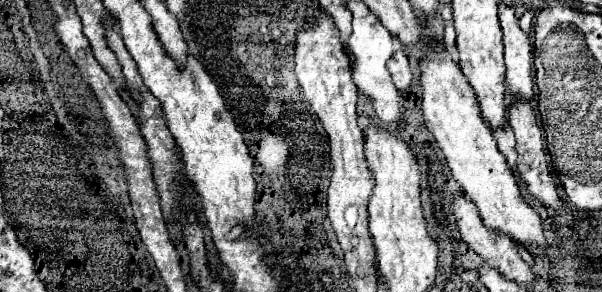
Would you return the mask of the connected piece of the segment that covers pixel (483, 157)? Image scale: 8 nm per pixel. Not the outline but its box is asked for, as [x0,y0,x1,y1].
[422,52,548,252]

